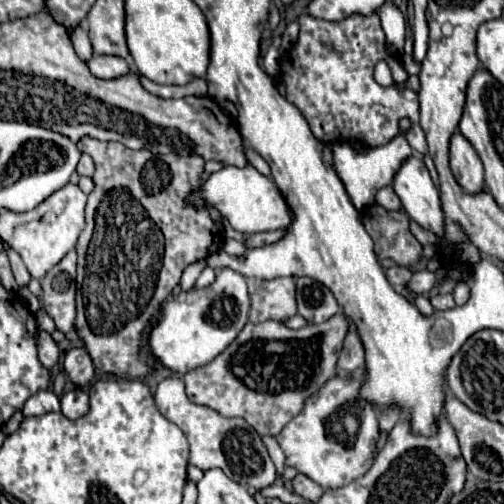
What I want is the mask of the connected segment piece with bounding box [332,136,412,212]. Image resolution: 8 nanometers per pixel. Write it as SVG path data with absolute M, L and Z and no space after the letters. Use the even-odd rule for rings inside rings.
M396 136L388 144L382 144L378 148L370 148L364 154L354 152L346 142L336 142L336 144L332 144L332 154L334 154L334 170L336 170L338 178L342 180L354 208L362 212L364 208L374 204L374 196L380 188L392 184L392 178L394 178L396 170L400 168L400 164L408 156L412 156L412 148L410 148L410 144L406 144L404 136Z

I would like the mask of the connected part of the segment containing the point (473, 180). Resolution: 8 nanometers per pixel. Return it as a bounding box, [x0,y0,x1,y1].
[450,132,484,194]

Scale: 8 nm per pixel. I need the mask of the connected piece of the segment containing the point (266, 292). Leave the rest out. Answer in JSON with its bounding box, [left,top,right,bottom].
[250,278,296,322]

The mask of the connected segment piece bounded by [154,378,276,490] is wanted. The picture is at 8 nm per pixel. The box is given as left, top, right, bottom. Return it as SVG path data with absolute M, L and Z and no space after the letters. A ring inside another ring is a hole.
M180 378L162 380L156 388L154 400L162 416L174 422L186 434L190 444L190 464L198 466L200 470L220 468L234 482L254 486L256 490L262 490L274 482L276 468L258 432L250 424L246 424L246 420L226 418L208 406L192 404L184 392L184 382Z

